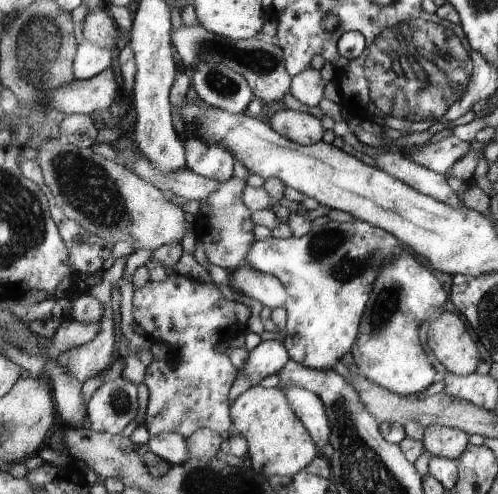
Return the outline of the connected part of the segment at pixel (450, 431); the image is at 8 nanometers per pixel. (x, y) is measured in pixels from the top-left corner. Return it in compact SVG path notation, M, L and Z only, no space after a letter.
M432 424L425 429L422 444L432 456L457 460L469 447L469 438L461 429Z

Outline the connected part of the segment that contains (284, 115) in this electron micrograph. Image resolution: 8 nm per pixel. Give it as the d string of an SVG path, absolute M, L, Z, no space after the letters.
M279 105L272 109L266 122L274 132L301 146L309 146L322 141L324 126L320 128L320 120L304 112L296 112Z

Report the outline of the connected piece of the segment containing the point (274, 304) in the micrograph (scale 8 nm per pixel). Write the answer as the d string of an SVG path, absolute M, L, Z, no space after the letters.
M243 264L232 271L234 290L238 290L248 298L261 302L264 307L275 309L285 307L288 300L286 286L270 274L264 274L248 264Z

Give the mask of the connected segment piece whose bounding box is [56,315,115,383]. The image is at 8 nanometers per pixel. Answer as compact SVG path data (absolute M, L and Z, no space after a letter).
M111 316L103 320L103 327L91 342L64 350L56 360L70 372L70 378L85 383L98 372L108 368L115 353L114 320Z

